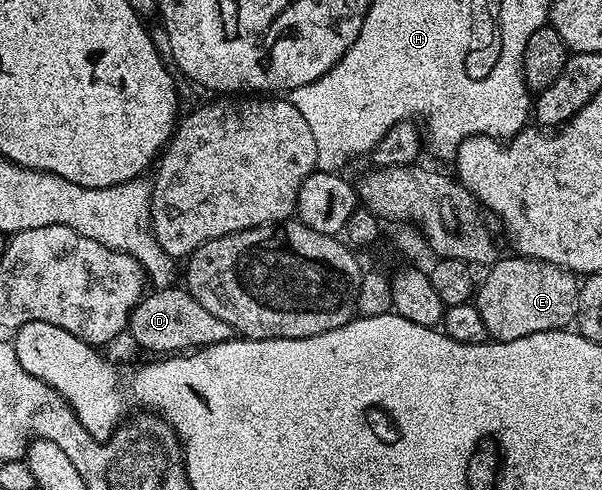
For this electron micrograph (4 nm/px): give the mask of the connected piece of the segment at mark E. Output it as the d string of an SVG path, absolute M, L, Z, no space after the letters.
M500 257L486 271L487 279L478 283L477 293L473 298L476 308L481 312L481 320L485 320L488 335L494 341L508 342L521 340L521 336L533 336L533 332L549 332L570 327L579 312L580 279L557 264L549 264L536 258L510 257Z

